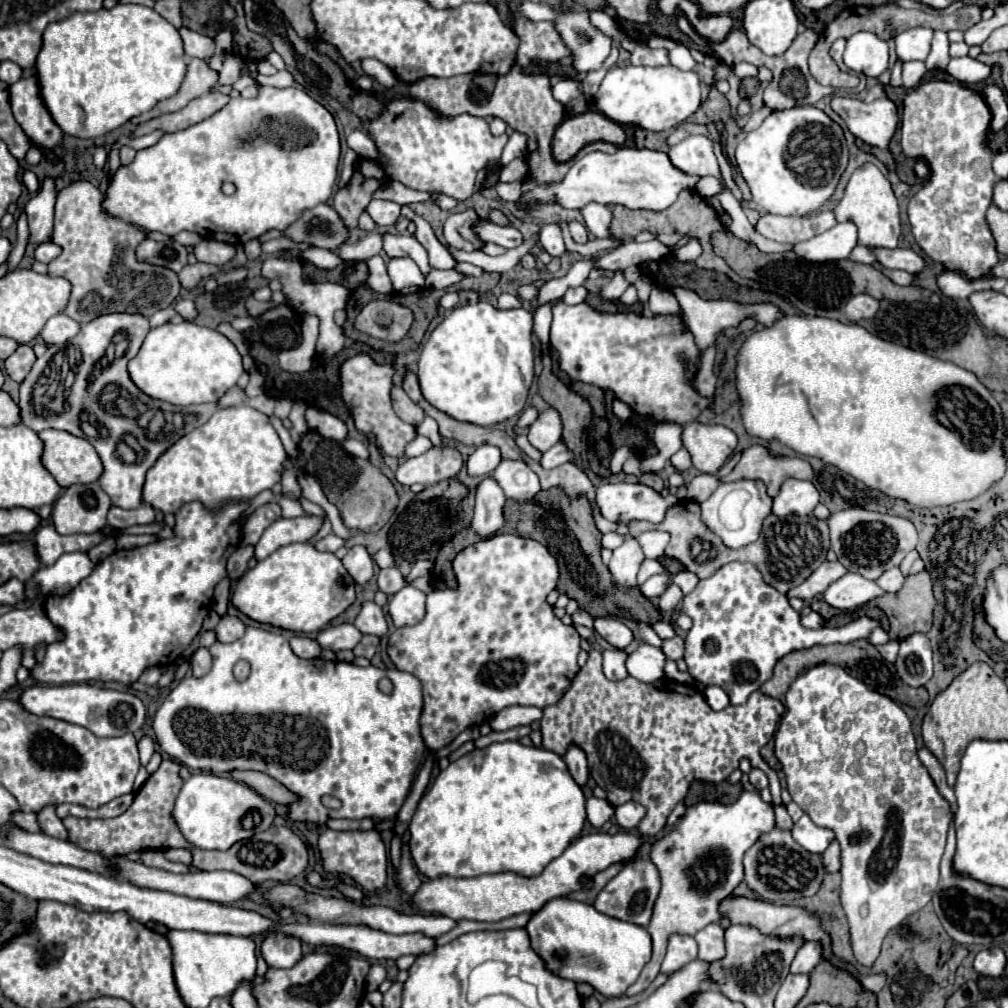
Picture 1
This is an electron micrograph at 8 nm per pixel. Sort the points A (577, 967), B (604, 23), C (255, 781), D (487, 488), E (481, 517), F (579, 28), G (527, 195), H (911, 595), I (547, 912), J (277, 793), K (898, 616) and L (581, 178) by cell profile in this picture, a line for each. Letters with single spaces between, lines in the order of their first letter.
A I
B
C J
D E
F
G L
H K

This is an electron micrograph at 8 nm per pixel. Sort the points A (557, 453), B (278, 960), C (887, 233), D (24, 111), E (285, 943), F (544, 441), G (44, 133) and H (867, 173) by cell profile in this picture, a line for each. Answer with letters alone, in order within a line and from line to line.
A
B E
C H
D G
F

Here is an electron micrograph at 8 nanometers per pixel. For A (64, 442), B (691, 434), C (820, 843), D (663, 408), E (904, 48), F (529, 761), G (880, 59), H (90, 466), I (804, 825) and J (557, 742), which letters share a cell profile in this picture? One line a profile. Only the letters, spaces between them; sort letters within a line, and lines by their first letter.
A H
B
C I
D
E
F
G
J

